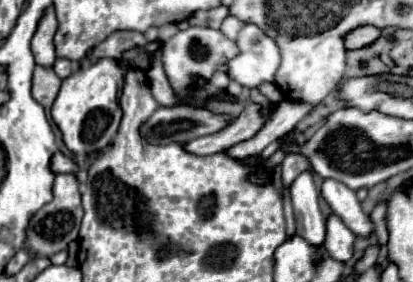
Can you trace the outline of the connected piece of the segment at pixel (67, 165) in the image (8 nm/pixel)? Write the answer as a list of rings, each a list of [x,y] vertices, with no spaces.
[[[60,151],[54,153],[52,159],[50,159],[50,169],[54,173],[74,173],[74,171],[78,171],[82,167],[86,167],[86,163],[74,163],[72,159],[64,157]]]

